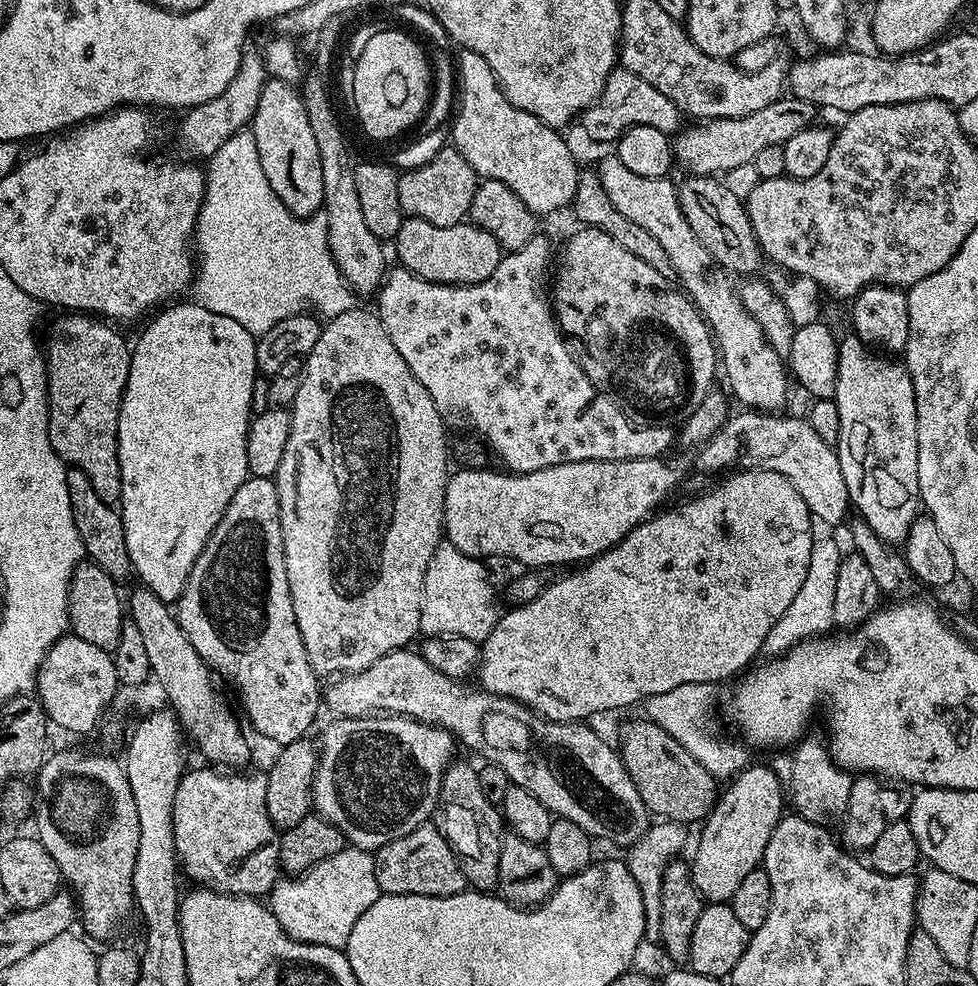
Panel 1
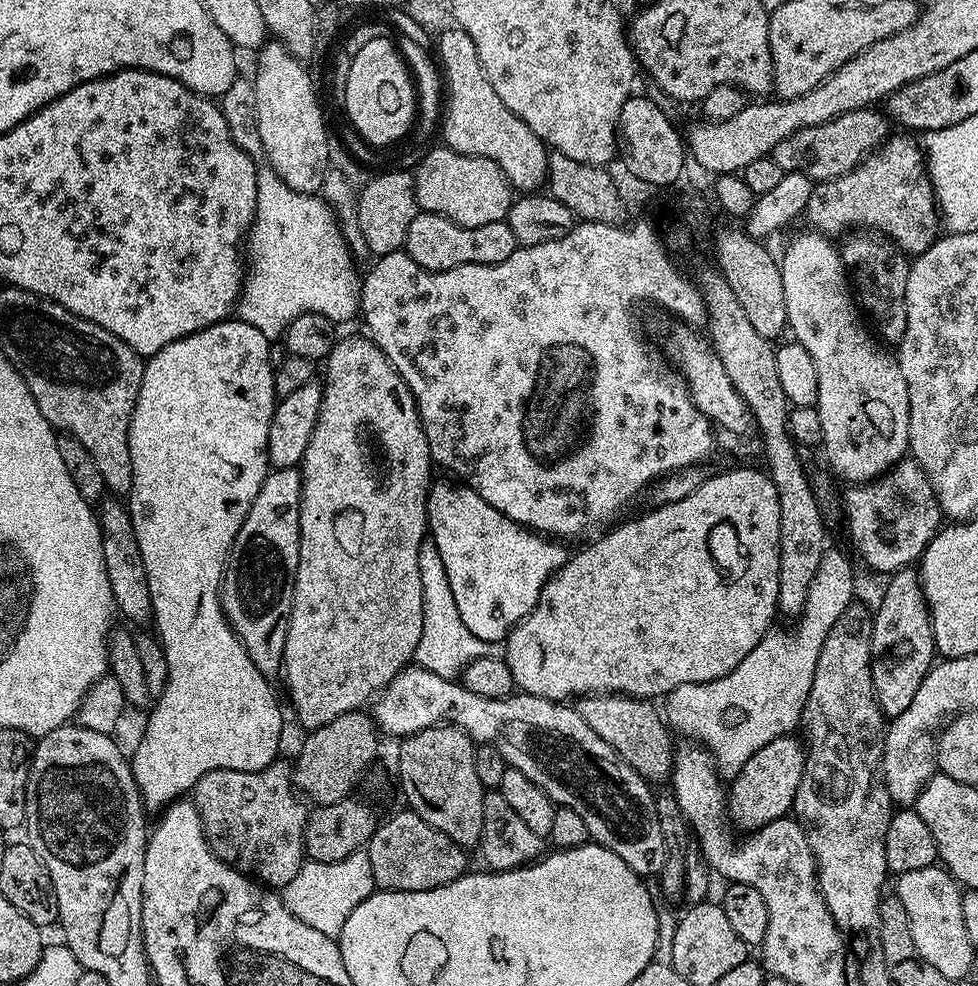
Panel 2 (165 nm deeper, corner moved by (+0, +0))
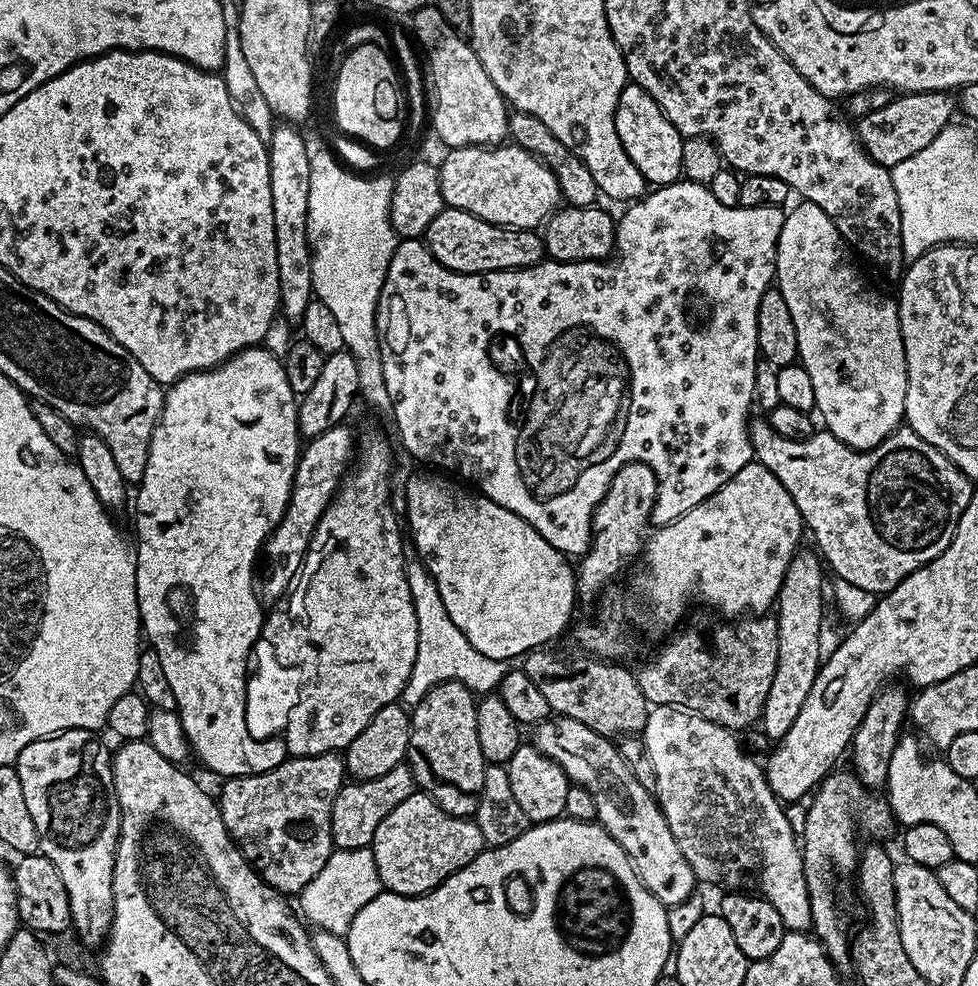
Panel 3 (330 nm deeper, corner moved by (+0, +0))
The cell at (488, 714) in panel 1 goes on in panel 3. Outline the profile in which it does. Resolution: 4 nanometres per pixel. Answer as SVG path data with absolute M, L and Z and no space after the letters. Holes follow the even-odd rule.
M553 715L535 725L533 732L536 733L530 736L530 740L536 749L546 754L546 758L558 762L572 784L581 784L590 790L596 820L632 859L642 886L646 886L646 890L650 890L650 894L665 906L686 902L686 898L697 891L694 870L690 862L686 862L682 850L678 850L678 842L674 842L670 826L666 826L666 818L655 795L634 778L619 747L609 737L590 730L590 726L582 726L582 722L565 716Z

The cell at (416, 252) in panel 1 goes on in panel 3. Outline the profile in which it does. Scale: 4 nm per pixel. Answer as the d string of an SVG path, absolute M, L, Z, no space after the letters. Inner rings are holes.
M445 207L426 226L422 237L430 254L443 268L462 274L482 274L483 272L505 272L515 268L529 268L545 259L544 238L539 231L531 228L503 228L474 218L466 210Z

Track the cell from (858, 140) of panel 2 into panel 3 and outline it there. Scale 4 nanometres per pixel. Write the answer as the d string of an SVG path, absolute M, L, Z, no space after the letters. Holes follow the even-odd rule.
M905 92L881 109L865 114L862 117L864 129L861 127L858 135L870 158L891 170L930 145L944 127L953 123L955 112L958 112L957 101L947 92Z

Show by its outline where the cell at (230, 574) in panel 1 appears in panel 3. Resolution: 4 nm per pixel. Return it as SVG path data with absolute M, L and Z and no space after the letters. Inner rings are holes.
M343 423L333 424L330 430L311 437L303 445L292 483L292 500L288 503L282 522L278 522L278 526L264 541L262 555L258 560L258 595L261 601L282 599L292 579L299 574L304 560L306 564L306 557L312 547L312 535L316 532L322 514L344 483L345 475L354 460L354 436L352 440L351 430L344 427Z

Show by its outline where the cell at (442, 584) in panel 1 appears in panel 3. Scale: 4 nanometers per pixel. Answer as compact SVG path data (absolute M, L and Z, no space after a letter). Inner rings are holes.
M412 558L406 564L410 594L414 598L414 614L418 616L418 658L414 658L414 670L404 687L403 703L415 706L426 698L426 694L434 686L442 682L462 682L473 694L492 694L497 691L504 675L510 671L509 661L486 658L486 654L478 654L474 646L454 626L450 614L446 614L446 602L442 602L442 594L438 594L438 586L428 572L423 560Z

